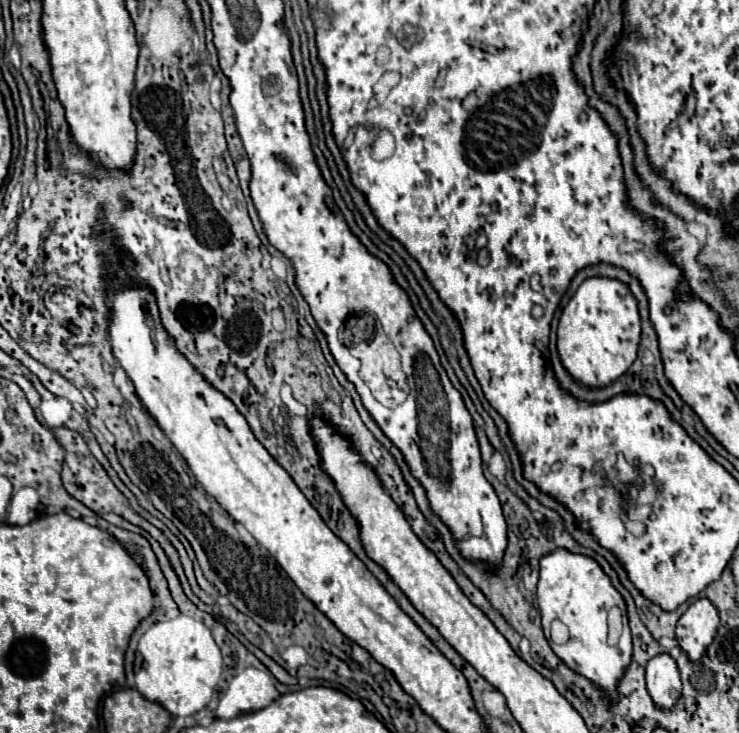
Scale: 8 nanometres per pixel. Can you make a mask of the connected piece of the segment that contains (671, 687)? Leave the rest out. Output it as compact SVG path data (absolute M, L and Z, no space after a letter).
M659 654L649 660L647 670L647 690L657 704L657 708L673 708L675 702L681 698L681 680L679 670L669 654Z

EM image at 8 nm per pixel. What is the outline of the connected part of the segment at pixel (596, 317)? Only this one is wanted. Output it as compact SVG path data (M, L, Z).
M587 278L563 308L557 328L557 350L569 376L587 388L605 388L623 376L637 358L641 322L637 302L625 284L609 278Z

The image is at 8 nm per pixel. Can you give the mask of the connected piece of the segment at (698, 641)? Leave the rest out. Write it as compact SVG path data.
M707 598L693 602L687 608L687 612L679 618L675 628L677 644L691 662L703 660L709 644L717 634L717 626L719 626L717 610Z

